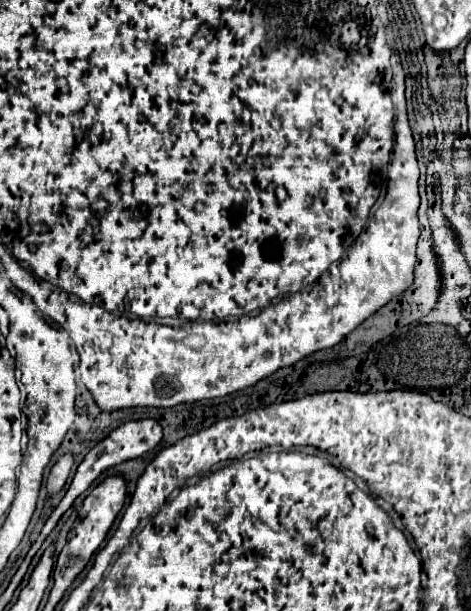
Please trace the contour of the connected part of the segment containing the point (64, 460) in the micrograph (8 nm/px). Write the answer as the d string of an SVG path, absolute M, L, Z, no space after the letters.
M67 453L63 455L53 467L51 467L51 473L47 477L47 497L53 497L57 495L63 485L67 483L69 479L69 473L71 473L71 465L73 465L73 457Z

